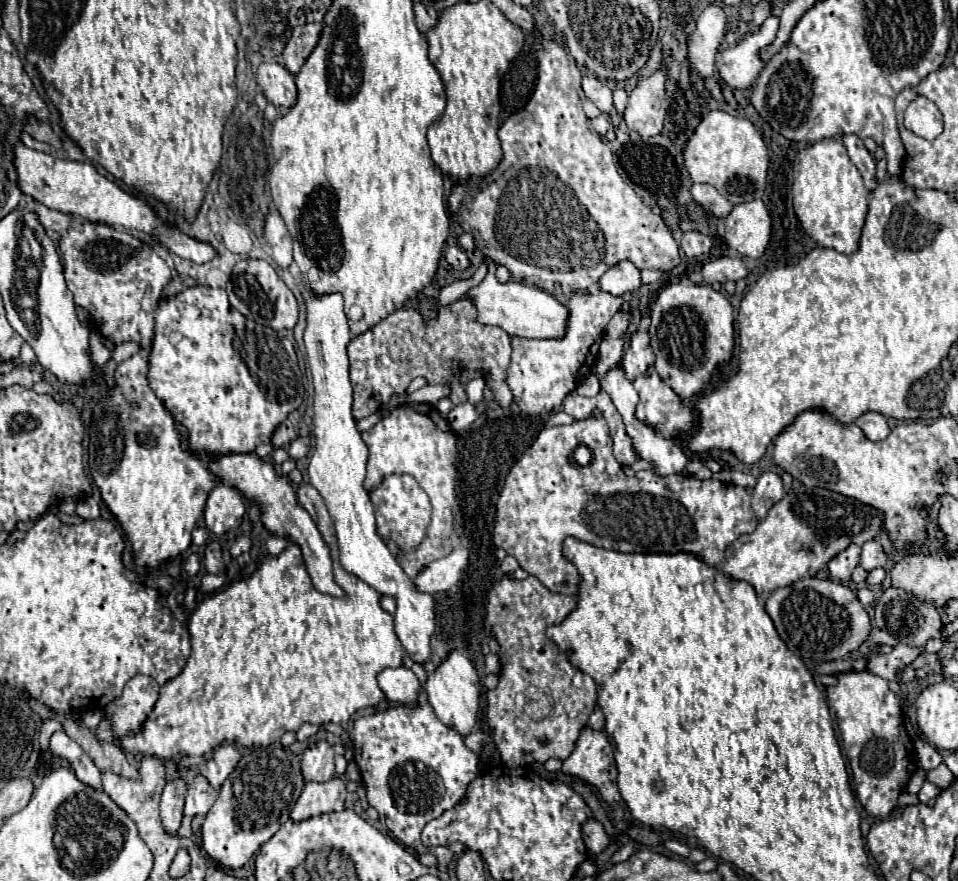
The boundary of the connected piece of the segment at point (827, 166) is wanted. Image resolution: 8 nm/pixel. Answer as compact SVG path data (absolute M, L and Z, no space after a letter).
M822 139L814 145L806 147L796 155L794 161L794 183L792 183L792 199L794 199L794 211L804 227L804 231L822 247L832 247L840 253L856 253L860 245L860 233L866 221L868 213L868 195L870 191L864 187L862 175L850 161L844 145L840 139Z

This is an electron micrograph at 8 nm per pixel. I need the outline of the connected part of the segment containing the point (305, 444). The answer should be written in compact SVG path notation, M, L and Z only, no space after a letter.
M304 435L304 437L296 437L296 439L290 443L288 453L292 455L294 461L298 461L298 459L302 459L302 457L308 455L308 451L310 451L310 439L312 439L310 435Z

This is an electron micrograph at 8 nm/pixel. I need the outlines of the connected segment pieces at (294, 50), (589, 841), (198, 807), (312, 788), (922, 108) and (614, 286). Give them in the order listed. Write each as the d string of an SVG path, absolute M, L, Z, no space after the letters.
M306 23L294 29L290 41L282 51L282 63L292 75L300 71L312 49L318 45L320 33L322 33L322 23Z
M584 821L584 845L590 855L600 855L610 843L600 821Z
M196 775L192 785L188 787L186 793L186 805L184 805L184 815L194 817L194 815L206 815L210 807L214 805L218 797L218 791L206 781L204 775Z
M336 775L324 783L308 781L304 785L304 791L300 793L290 817L294 821L302 821L302 819L310 819L310 817L316 817L322 813L342 811L346 793L348 793L346 783Z
M916 97L906 111L906 127L918 137L938 137L942 133L938 107L926 97Z
M622 261L618 265L614 265L612 269L608 269L604 273L604 277L600 277L598 287L604 293L610 295L624 295L624 293L632 293L642 285L640 281L640 271L630 263L630 261Z

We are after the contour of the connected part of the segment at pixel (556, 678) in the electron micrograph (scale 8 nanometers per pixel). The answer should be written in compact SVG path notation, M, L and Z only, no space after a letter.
M528 575L526 579L510 579L504 577L494 584L488 593L486 605L486 622L494 631L494 637L500 645L500 681L498 687L488 691L488 711L486 719L492 729L494 745L500 753L500 761L510 767L526 767L530 763L544 763L550 757L562 759L572 753L572 745L576 745L576 737L580 737L580 729L588 723L592 709L596 705L596 683L592 677L574 669L568 657L558 651L556 643L546 637L548 625L562 623L576 609L574 595L560 595L546 589L536 577Z

